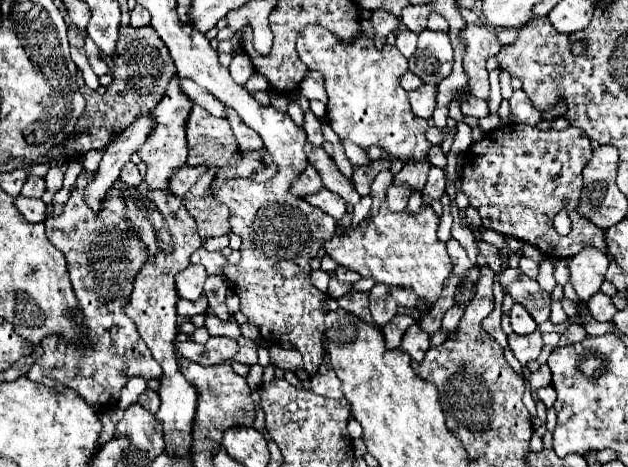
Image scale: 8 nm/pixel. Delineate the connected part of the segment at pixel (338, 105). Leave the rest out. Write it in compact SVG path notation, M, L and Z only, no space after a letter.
M307 27L297 39L299 59L325 77L329 95L327 115L341 141L353 141L361 149L373 145L387 151L403 163L427 159L431 143L425 137L427 121L413 115L407 91L401 87L401 75L407 71L405 57L393 45L377 49L363 33L355 43L341 43L337 35L323 27Z

